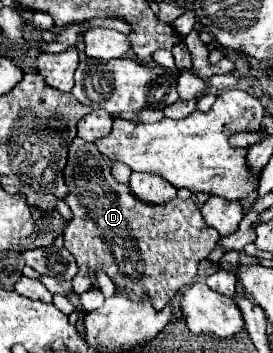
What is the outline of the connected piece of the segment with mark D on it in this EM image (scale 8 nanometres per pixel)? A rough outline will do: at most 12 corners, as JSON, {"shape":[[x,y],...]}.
{"shape":[[75,137],[63,241],[101,269],[163,309],[219,233],[193,199],[147,205]]}

